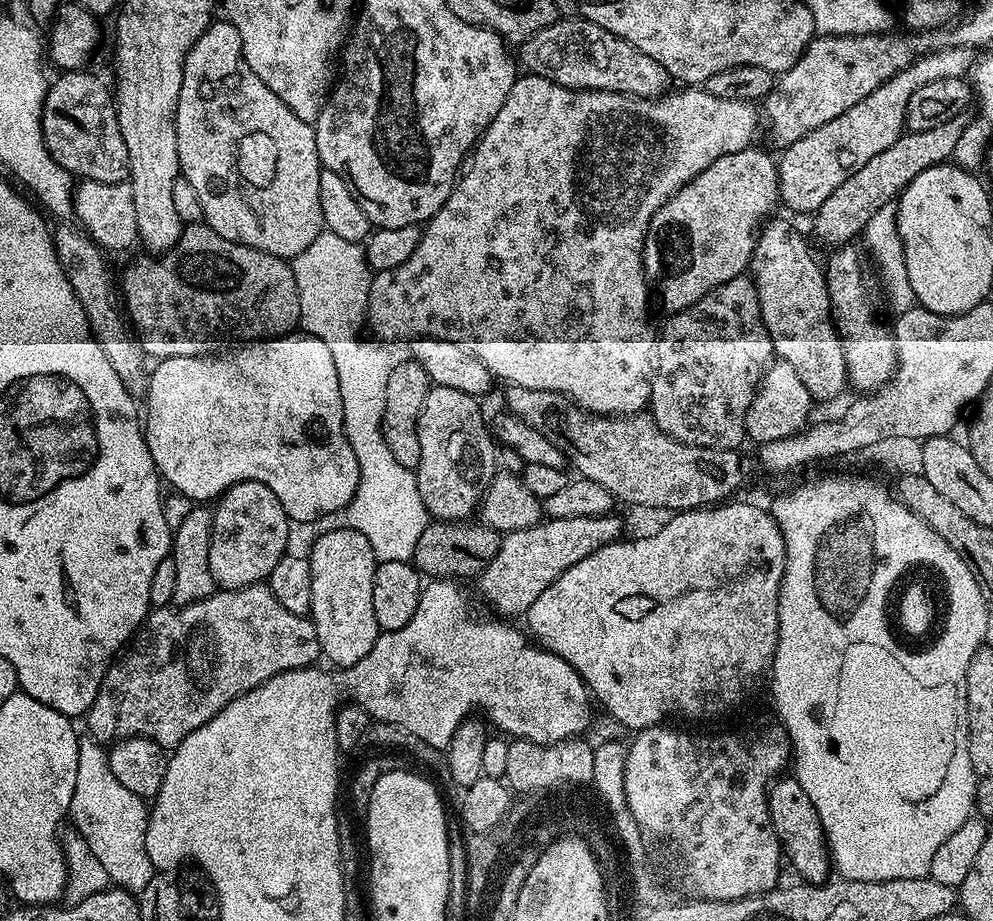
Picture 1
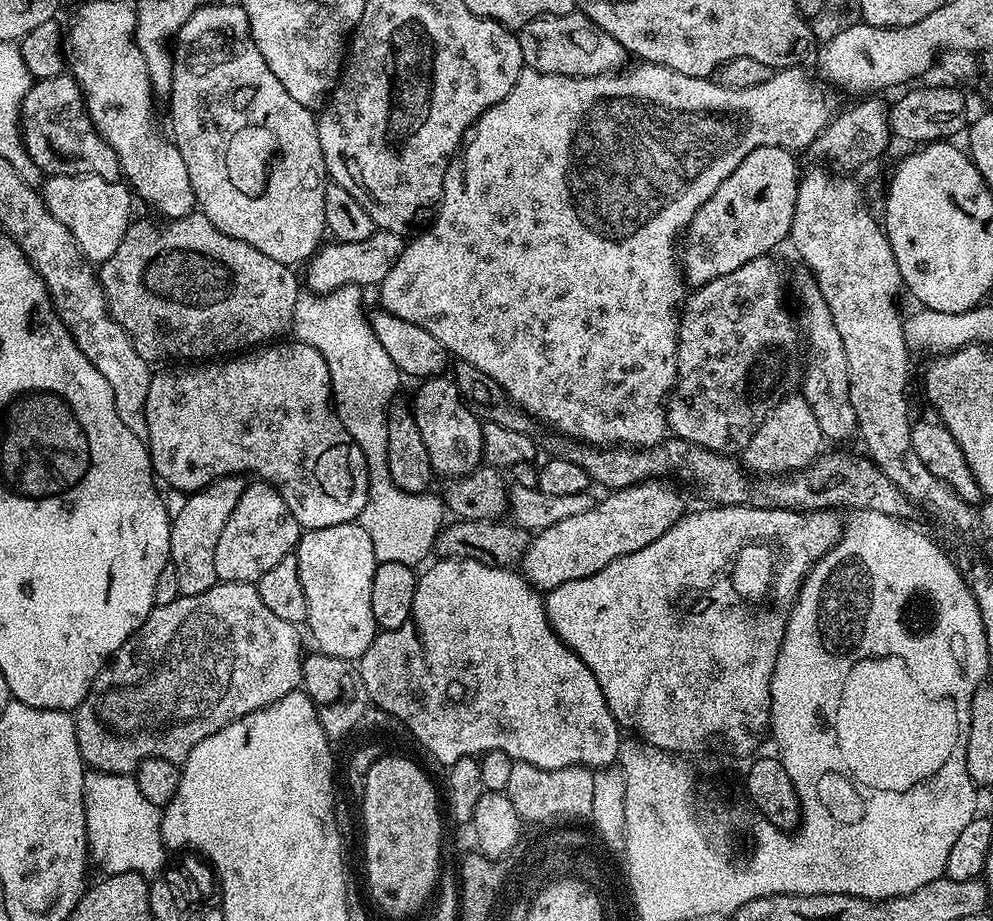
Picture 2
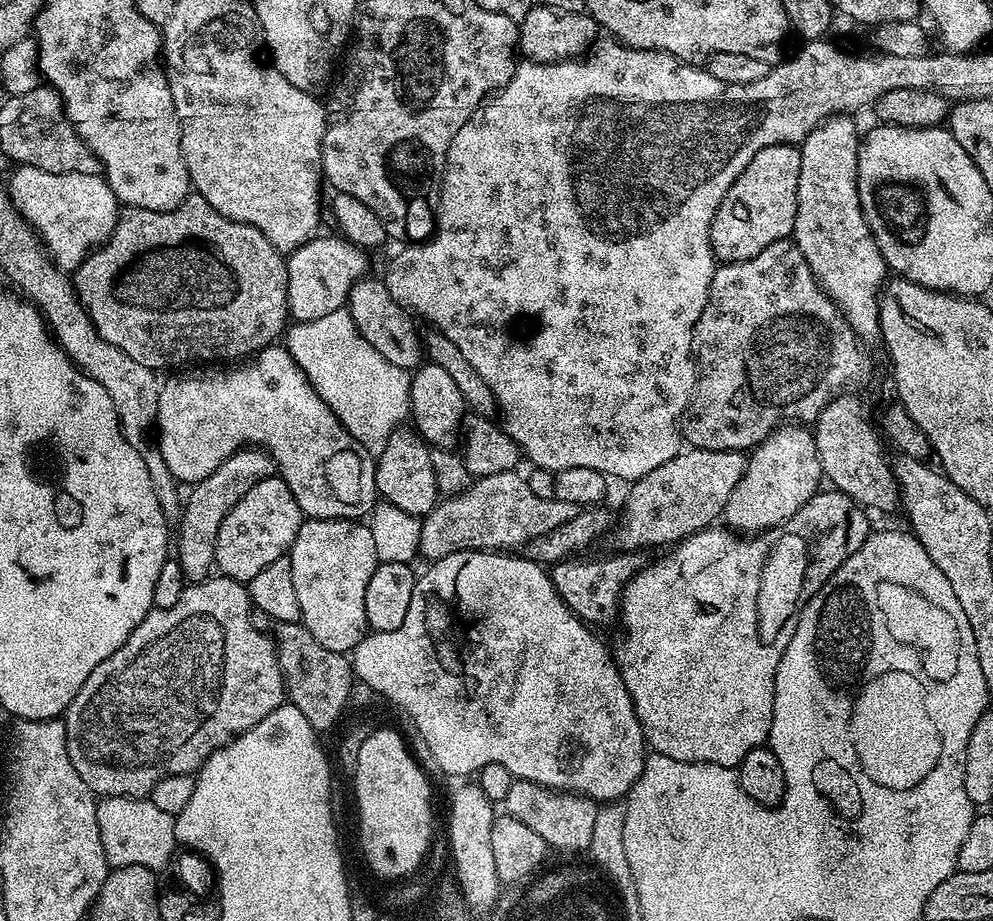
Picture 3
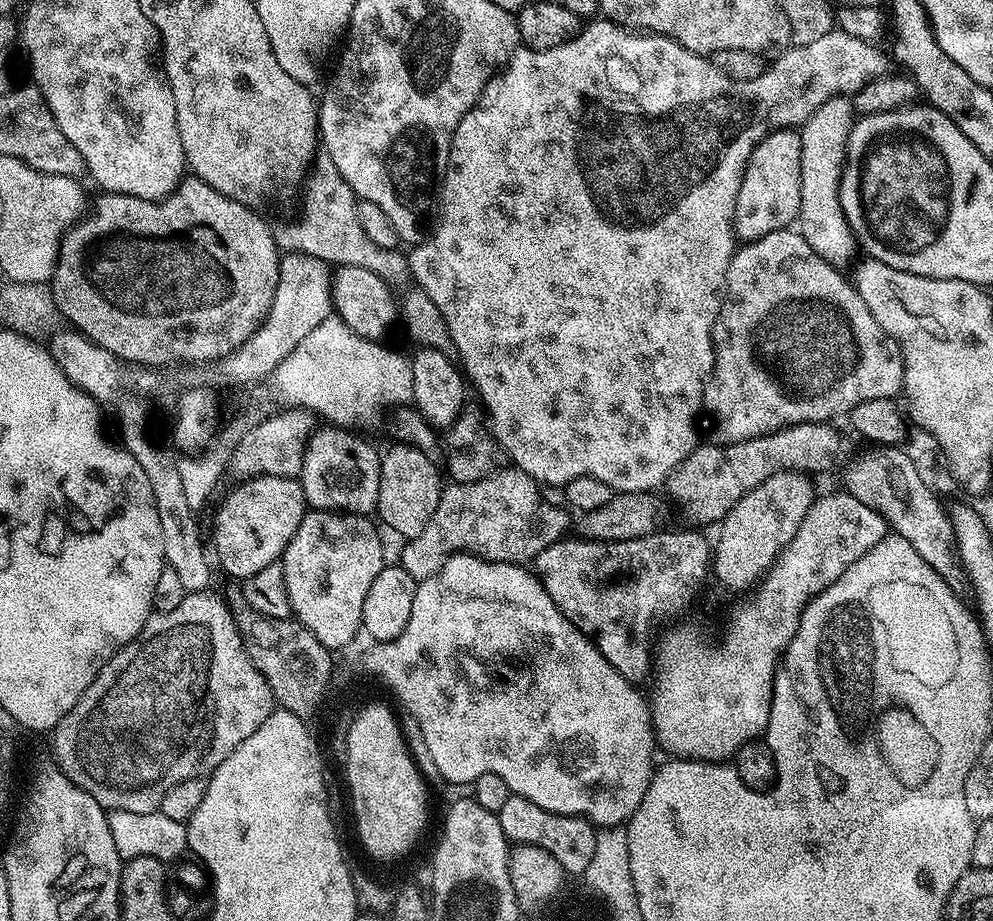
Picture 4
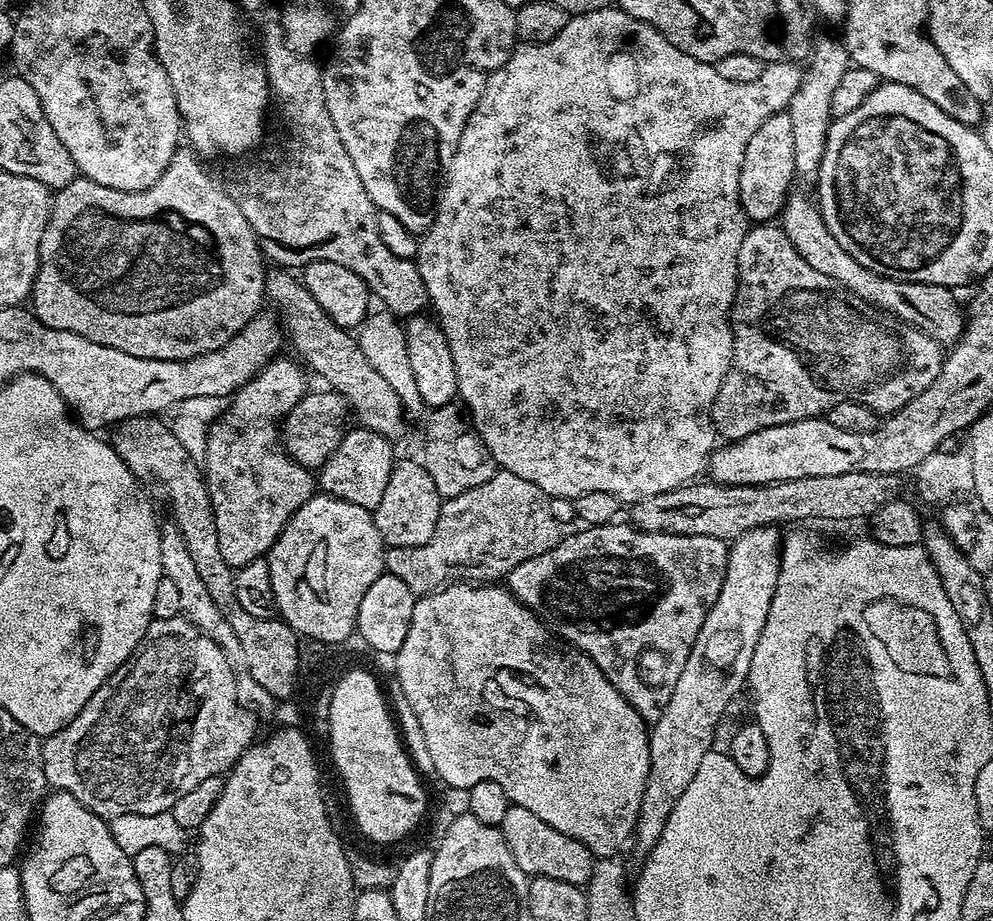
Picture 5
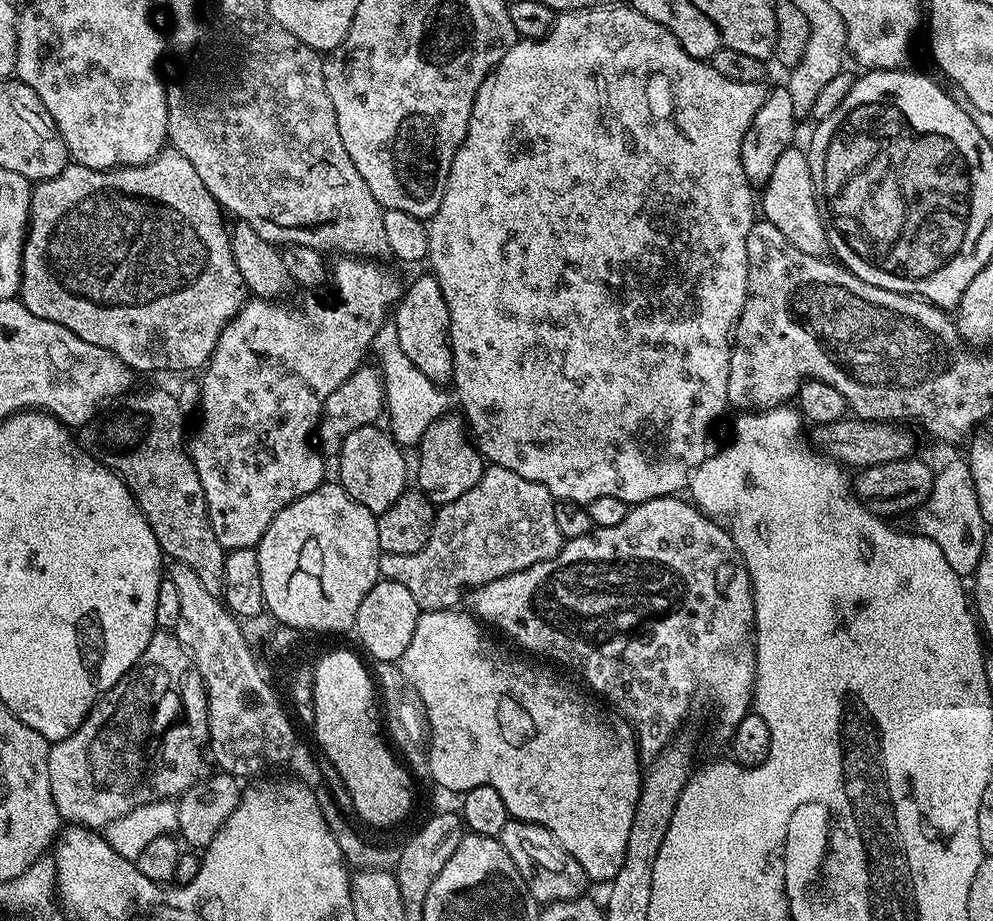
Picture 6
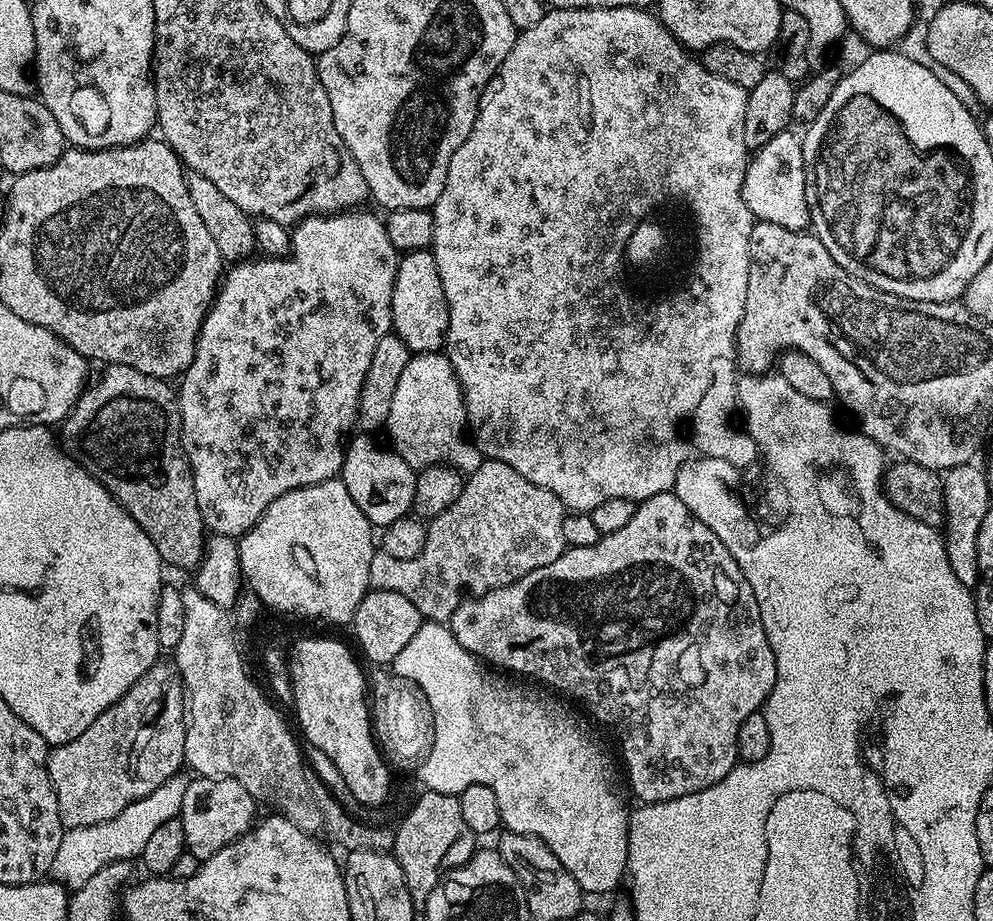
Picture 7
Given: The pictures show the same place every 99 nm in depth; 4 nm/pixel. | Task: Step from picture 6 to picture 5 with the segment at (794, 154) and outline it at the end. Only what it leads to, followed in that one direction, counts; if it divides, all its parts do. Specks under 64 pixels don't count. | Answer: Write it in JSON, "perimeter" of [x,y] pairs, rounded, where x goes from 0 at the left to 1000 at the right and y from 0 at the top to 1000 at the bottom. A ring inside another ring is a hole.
{"perimeter":[[[797,212],[791,221],[788,246],[792,258],[796,258],[804,276],[808,276],[808,280],[812,280],[812,284],[816,284],[820,293],[832,298],[832,302],[840,302],[845,308],[852,311],[856,319],[866,321],[874,330],[881,330],[883,334],[897,339],[905,347],[919,352],[934,365],[944,369],[948,376],[958,376],[967,368],[967,364],[971,362],[973,347],[969,342],[969,330],[963,327],[964,318],[960,314],[906,304],[902,300],[891,300],[881,291],[868,289],[868,284],[864,284],[864,280],[856,277],[846,266],[844,258],[836,254],[836,250],[826,236],[825,225],[819,218],[817,221],[812,214],[802,212]]]}

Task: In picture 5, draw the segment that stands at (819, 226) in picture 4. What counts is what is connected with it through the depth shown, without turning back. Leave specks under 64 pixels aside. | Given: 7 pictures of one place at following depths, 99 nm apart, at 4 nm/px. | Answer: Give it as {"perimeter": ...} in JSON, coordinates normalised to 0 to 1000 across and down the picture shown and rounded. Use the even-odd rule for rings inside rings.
{"perimeter":[[[829,37],[821,40],[818,60],[812,69],[813,81],[807,86],[806,96],[792,118],[796,134],[800,137],[800,176],[803,192],[811,191],[812,194],[821,197],[826,190],[826,177],[832,163],[834,139],[840,129],[840,98],[848,89],[848,80],[852,80],[855,73],[854,51],[849,42],[842,40],[841,43],[840,40]],[[814,78],[818,83],[814,83]]]}

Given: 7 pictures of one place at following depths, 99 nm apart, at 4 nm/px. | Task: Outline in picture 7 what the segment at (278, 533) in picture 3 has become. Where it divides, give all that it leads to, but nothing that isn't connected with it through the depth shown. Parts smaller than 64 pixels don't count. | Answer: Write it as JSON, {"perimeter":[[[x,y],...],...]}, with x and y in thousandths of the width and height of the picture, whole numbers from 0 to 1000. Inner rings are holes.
{"perimeter":[[[351,228],[332,235],[309,235],[293,249],[290,277],[262,280],[266,282],[251,280],[235,286],[225,296],[225,307],[197,365],[195,393],[191,393],[179,413],[181,474],[193,507],[199,554],[210,579],[239,584],[246,582],[257,571],[260,562],[268,558],[272,545],[284,541],[284,536],[292,532],[339,520],[342,509],[346,507],[348,478],[342,473],[349,474],[355,468],[359,450],[363,446],[363,425],[365,415],[369,415],[369,402],[373,402],[373,393],[377,393],[377,380],[381,380],[381,371],[385,371],[385,367],[395,360],[395,320],[404,279],[397,263],[393,263],[393,254],[389,254],[386,238],[367,229]]]}

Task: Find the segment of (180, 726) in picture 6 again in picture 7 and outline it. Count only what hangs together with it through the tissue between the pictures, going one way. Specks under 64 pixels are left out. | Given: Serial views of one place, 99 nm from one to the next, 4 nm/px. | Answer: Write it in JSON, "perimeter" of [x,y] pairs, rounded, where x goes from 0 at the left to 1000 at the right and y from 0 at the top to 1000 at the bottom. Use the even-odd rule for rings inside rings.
{"perimeter":[[[159,719],[115,762],[79,801],[65,808],[55,809],[48,819],[48,839],[58,866],[58,884],[65,900],[86,899],[103,893],[111,893],[127,875],[147,866],[163,853],[171,844],[178,841],[186,833],[185,811],[187,810],[187,757],[185,743],[181,738],[181,729],[176,720]]]}

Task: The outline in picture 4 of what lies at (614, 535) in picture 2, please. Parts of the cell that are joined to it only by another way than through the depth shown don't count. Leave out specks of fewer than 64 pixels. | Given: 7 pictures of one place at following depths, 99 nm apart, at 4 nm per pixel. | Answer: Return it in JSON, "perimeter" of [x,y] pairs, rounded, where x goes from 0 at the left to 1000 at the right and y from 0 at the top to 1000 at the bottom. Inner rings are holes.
{"perimeter":[[[837,459],[829,460],[801,460],[795,465],[784,465],[781,469],[772,469],[769,473],[755,476],[751,480],[739,480],[738,482],[706,481],[688,502],[681,507],[681,511],[673,518],[671,531],[681,542],[683,550],[689,555],[693,565],[698,565],[698,570],[717,569],[729,564],[729,559],[755,532],[759,532],[767,523],[784,512],[830,512],[838,508],[846,498],[849,501],[855,494],[854,482],[846,474],[846,469]]]}

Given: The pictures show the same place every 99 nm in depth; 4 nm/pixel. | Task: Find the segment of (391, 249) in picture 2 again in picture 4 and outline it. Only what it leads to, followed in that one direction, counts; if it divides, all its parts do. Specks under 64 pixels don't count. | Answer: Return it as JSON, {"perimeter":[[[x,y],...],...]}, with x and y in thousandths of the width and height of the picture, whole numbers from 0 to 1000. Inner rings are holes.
{"perimeter":[[[299,274],[285,275],[280,289],[280,311],[276,315],[276,328],[272,332],[270,344],[260,354],[260,358],[256,358],[256,363],[252,363],[252,367],[248,371],[244,371],[244,376],[240,376],[240,380],[228,384],[223,391],[186,398],[182,403],[185,405],[181,408],[182,422],[242,421],[245,417],[257,419],[269,413],[270,407],[280,397],[280,393],[284,393],[288,389],[288,384],[292,384],[292,380],[296,380],[296,376],[300,376],[300,371],[304,371],[304,367],[308,367],[308,363],[312,363],[312,358],[318,357],[324,350],[328,350],[330,343],[335,342],[334,301],[335,296],[332,294],[331,288],[324,286],[320,280],[312,280],[308,276]]]}

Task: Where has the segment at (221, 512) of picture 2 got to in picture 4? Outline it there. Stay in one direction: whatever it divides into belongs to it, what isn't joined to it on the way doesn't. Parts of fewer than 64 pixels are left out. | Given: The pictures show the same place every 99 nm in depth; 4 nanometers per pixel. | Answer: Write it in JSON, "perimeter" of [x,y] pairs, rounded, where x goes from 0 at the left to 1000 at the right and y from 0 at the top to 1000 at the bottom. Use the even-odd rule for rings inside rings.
{"perimeter":[[[289,442],[277,447],[272,454],[260,458],[252,467],[242,472],[240,484],[236,484],[230,497],[230,508],[245,523],[255,517],[279,517],[280,519],[301,518],[304,508],[304,497],[314,470],[319,468],[320,456],[309,443]]]}

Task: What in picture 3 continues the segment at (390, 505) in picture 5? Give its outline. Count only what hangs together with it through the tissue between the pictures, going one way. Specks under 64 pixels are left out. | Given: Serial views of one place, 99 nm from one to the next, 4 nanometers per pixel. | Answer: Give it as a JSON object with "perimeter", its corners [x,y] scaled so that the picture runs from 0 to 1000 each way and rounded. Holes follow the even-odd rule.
{"perimeter":[[[411,463],[398,465],[385,489],[385,493],[378,496],[379,501],[379,533],[382,542],[388,547],[396,547],[414,560],[428,561],[433,553],[441,546],[441,531],[437,519],[437,506],[433,502],[433,486],[422,469]]]}

